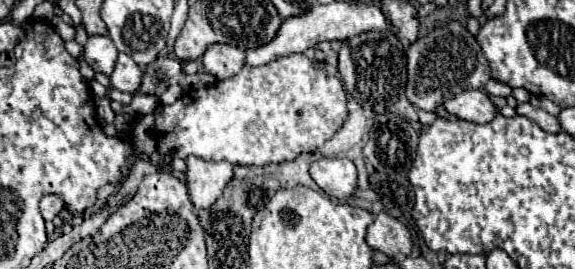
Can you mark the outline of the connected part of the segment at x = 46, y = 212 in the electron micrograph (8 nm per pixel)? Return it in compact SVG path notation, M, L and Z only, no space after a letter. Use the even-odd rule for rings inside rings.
M45 195L41 199L41 215L45 221L53 221L53 217L65 207L65 201L59 195Z

